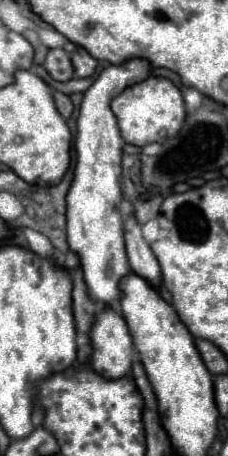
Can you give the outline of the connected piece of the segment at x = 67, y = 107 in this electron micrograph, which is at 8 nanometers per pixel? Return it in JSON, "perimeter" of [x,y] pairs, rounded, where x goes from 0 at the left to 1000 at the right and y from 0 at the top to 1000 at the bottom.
{"perimeter":[[[241,200],[232,213],[241,213],[241,230],[250,230],[259,248],[268,248],[285,261],[303,261],[303,257],[311,257],[311,243],[320,243],[320,226],[311,226],[303,208],[285,208],[285,204],[268,204],[268,200]]]}

